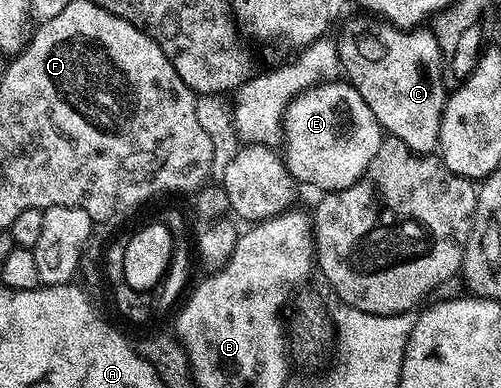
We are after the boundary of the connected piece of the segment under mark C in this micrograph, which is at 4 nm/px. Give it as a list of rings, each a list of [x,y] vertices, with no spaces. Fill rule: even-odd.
[[[374,16],[366,17],[370,18],[352,19],[336,38],[345,81],[358,89],[387,135],[408,144],[415,154],[437,151],[448,85],[433,29],[403,28]]]

